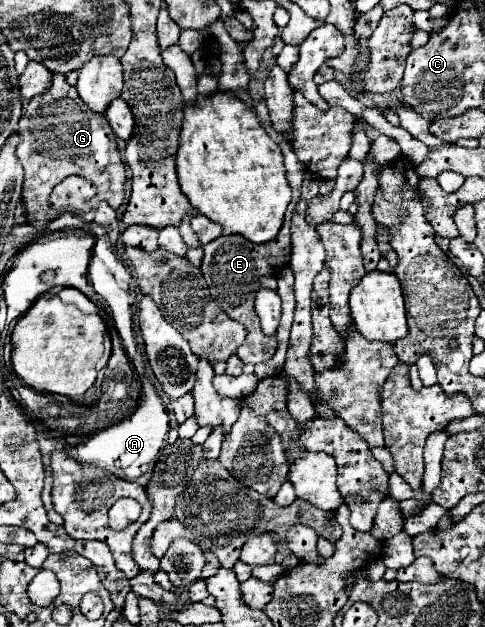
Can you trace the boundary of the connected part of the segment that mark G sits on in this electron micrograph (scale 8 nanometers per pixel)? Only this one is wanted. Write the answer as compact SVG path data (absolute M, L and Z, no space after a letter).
M55 73L51 89L31 99L23 113L23 119L19 121L17 133L21 137L17 157L21 159L25 169L23 205L27 209L27 223L45 227L51 221L51 189L69 175L81 175L97 185L99 201L107 201L115 211L123 205L127 173L117 149L117 137L107 119L99 113L93 113L83 103L77 89L71 87L63 75Z

